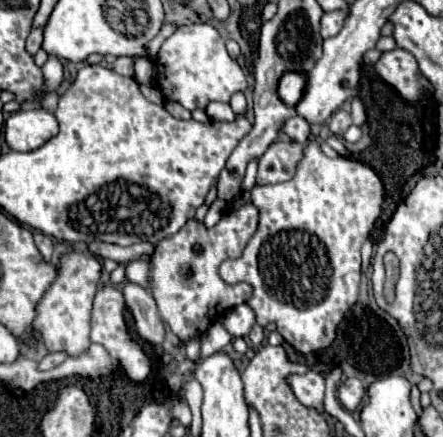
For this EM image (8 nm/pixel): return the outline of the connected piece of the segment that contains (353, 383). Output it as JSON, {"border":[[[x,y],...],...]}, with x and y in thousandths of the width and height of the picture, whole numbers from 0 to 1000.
{"border":[[[801,863],[797,867],[783,867],[765,881],[765,918],[770,927],[783,936],[783,941],[801,941],[810,931],[810,922],[819,918],[824,908],[824,890],[819,890],[819,876],[806,872]]]}

